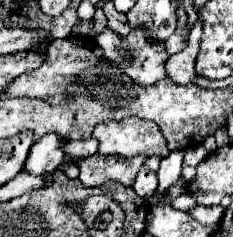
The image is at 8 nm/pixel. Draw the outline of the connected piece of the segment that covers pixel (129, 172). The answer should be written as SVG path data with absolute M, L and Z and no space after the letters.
M95 154L95 156L89 156L79 162L79 168L81 168L79 180L83 182L83 186L91 186L91 188L99 186L107 180L117 180L123 186L133 186L135 176L145 160L147 160L147 156L143 156L143 154L133 156L133 158Z

